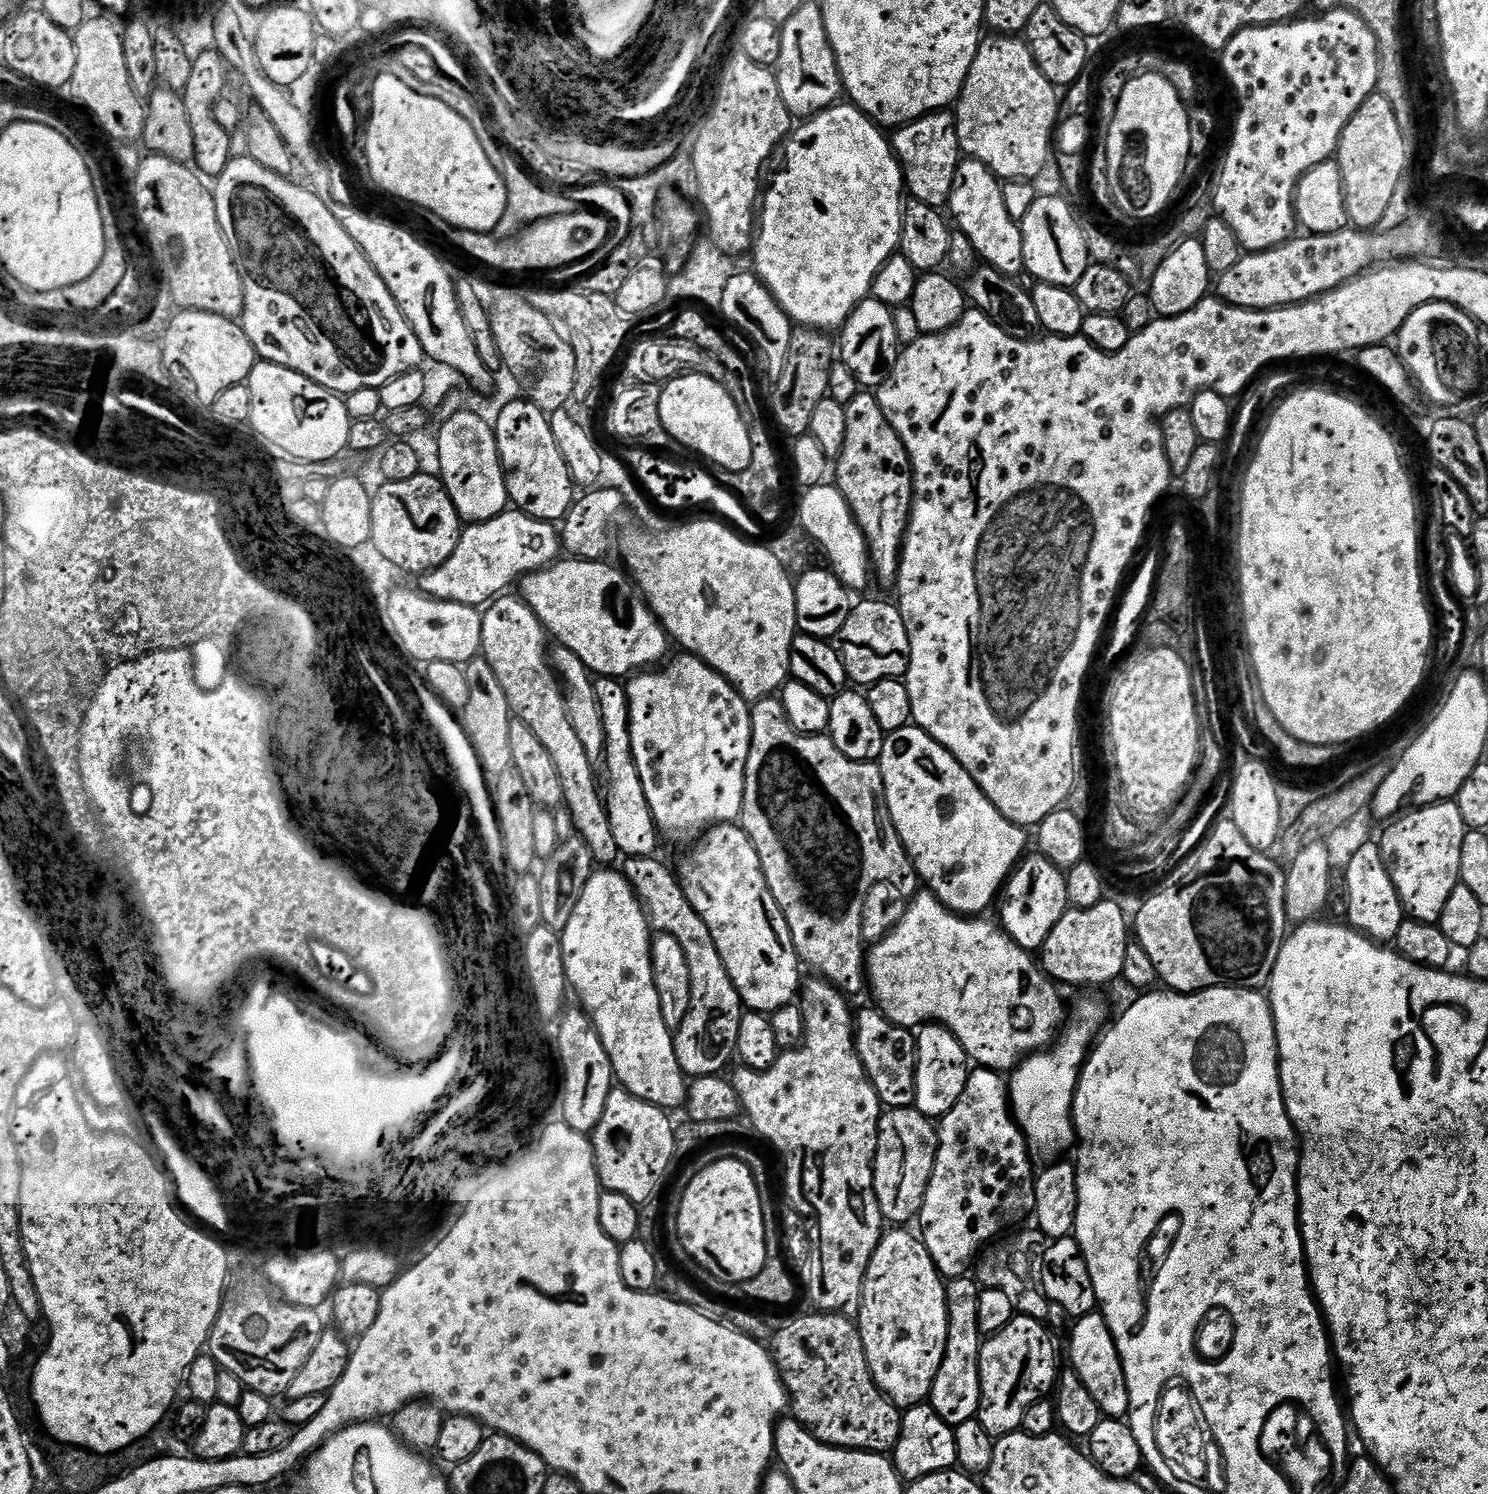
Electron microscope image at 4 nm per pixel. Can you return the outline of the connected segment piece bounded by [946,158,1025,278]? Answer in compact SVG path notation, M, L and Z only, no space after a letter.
M971 158L961 159L946 208L950 216L952 211L954 224L956 219L955 227L970 238L970 246L987 267L1013 278L1025 271L1024 235L1020 224L1012 220L1006 211L1004 184L1000 177L995 176L986 165Z

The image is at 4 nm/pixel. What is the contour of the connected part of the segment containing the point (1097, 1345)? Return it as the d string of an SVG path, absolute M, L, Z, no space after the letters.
M1092 1311L1088 1316L1077 1319L1071 1325L1070 1335L1072 1341L1068 1344L1068 1352L1072 1355L1071 1371L1078 1374L1078 1378L1086 1386L1086 1390L1090 1390L1090 1395L1094 1397L1094 1402L1098 1402L1101 1413L1108 1418L1124 1418L1128 1415L1128 1407L1130 1406L1130 1390L1126 1390L1126 1374L1124 1367L1120 1361L1120 1355L1116 1349L1116 1343L1112 1337L1110 1326L1104 1321L1104 1317L1099 1311Z

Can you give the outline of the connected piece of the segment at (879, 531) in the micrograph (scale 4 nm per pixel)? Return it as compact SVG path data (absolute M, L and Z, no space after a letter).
M860 390L857 396L844 405L846 414L846 442L839 456L834 460L834 487L846 498L850 510L862 534L868 543L870 572L882 587L891 589L896 582L900 569L900 549L904 539L904 531L908 529L908 516L912 513L912 463L908 457L906 446L898 438L894 426L882 414L882 406L875 395L868 390Z

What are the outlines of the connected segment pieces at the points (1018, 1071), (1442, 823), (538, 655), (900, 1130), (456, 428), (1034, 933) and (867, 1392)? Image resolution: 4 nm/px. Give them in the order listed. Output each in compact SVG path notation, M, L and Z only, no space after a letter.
M1080 1000L1073 1008L1071 1005L1054 1043L1021 1060L1007 1081L1012 1115L1026 1138L1029 1156L1033 1161L1040 1163L1041 1160L1041 1165L1059 1161L1065 1155L1063 1152L1071 1153L1077 1143L1076 1128L1072 1124L1072 1103L1080 1071L1105 1027L1103 1024L1104 1008L1098 1001Z
M1441 800L1425 808L1412 808L1385 828L1388 829L1378 837L1382 862L1386 862L1405 913L1413 920L1439 924L1450 890L1460 883L1462 838L1466 829L1458 806L1452 800Z
M501 594L483 609L482 658L490 662L502 691L506 693L508 711L515 719L526 722L542 746L546 746L550 759L558 770L558 779L562 782L564 795L563 807L568 808L575 835L589 848L593 861L600 866L612 866L621 859L618 841L614 839L614 830L610 830L608 806L602 795L602 788L596 785L597 769L586 758L586 750L578 738L570 718L566 714L566 702L560 692L560 681L550 663L550 640L544 631L542 622L530 610L525 600L516 594Z
M914 1106L889 1108L881 1115L872 1177L880 1213L889 1225L908 1226L911 1220L913 1223L919 1217L926 1198L926 1186L930 1186L930 1174L934 1174L939 1145L937 1125Z
M456 412L440 428L440 437L436 440L436 452L440 455L440 469L438 475L444 482L444 488L456 507L461 521L468 524L481 524L495 516L501 516L509 507L508 491L504 467L498 454L498 442L493 425L488 424L476 412Z
M1025 855L1006 881L1006 887L1002 892L1003 900L1004 905L1000 908L1000 917L998 917L998 920L1004 931L1025 952L1029 954L1039 953L1040 947L1046 942L1046 938L1050 938L1050 930L1054 930L1054 926L1058 926L1058 918L1062 918L1062 914L1066 914L1070 907L1068 895L1066 894L1065 869L1059 868L1058 865L1050 862L1042 855Z
M843 1314L812 1315L816 1316L800 1316L790 1321L770 1340L772 1359L788 1392L791 1415L811 1436L824 1444L835 1448L853 1448L856 1452L891 1453L898 1442L902 1412L874 1382L859 1327Z

